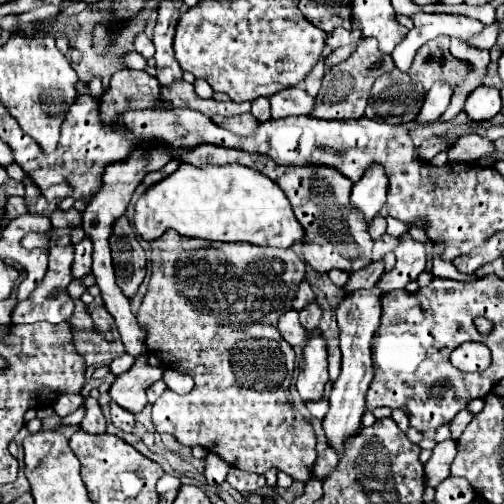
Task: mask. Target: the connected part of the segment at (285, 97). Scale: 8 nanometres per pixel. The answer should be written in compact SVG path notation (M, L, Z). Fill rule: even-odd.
M302 88L280 90L270 98L272 119L285 118L288 114L310 114L314 110L314 96Z

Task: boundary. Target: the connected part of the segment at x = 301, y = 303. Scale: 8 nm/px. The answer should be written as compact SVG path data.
M302 282L302 284L298 286L298 290L296 290L296 296L294 296L292 308L300 312L300 310L302 310L304 306L308 306L308 302L312 302L312 300L314 300L314 292L312 292L310 284L308 284L308 282Z

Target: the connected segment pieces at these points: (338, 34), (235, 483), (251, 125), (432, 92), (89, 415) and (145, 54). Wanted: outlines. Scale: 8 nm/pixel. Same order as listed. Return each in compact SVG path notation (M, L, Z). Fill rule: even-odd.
M340 28L340 30L332 30L332 34L328 34L326 44L330 44L330 46L336 50L336 48L340 48L340 46L346 46L346 44L350 44L350 42L356 42L360 36L362 36L362 34L360 34L358 28L356 28L356 30L344 30L344 28Z
M232 466L230 472L228 472L226 482L228 482L236 492L240 492L242 496L248 496L248 494L252 494L252 492L258 492L258 490L264 486L264 476L248 474L248 472L236 470L236 468Z
M240 114L240 116L228 116L228 118L224 118L224 116L212 116L212 120L218 126L222 126L226 130L232 130L232 132L236 132L240 136L252 134L256 130L256 126L260 124L252 114Z
M436 82L436 84L428 90L428 94L426 94L422 112L416 116L416 122L420 122L420 124L436 122L436 120L442 116L442 112L448 108L450 96L452 96L452 88L448 88L448 86L442 84L442 82Z
M86 398L86 416L84 416L80 428L88 434L104 434L106 432L106 420L104 420L98 400Z
M140 34L140 36L136 38L134 46L136 46L136 52L142 54L142 58L150 60L150 58L154 56L154 44L152 44L152 40L148 40L146 34Z

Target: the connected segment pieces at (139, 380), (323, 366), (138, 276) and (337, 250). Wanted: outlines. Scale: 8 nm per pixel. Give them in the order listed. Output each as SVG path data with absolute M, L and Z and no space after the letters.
M146 354L136 358L134 366L128 372L120 374L110 388L112 400L132 414L138 414L146 408L148 386L152 386L152 382L160 380L164 376L164 370L166 370L164 364L162 364L162 368L150 366L146 360L148 360Z
M316 334L306 340L296 388L302 400L318 400L324 394L328 382L328 362L326 362L326 340Z
M122 216L114 226L114 236L110 238L112 258L114 258L114 276L124 290L126 298L134 298L144 276L146 276L146 258L144 250L136 240L134 228Z
M202 144L190 152L184 152L182 160L194 166L236 162L242 166L252 166L252 170L258 170L272 182L276 182L290 200L298 222L304 226L304 260L316 272L330 272L334 268L356 272L370 264L374 240L368 234L368 222L364 222L364 218L360 218L360 212L352 210L350 206L352 182L348 182L348 178L344 178L340 170L332 170L330 166L276 166L276 162L272 162L268 156L246 154L210 144Z

